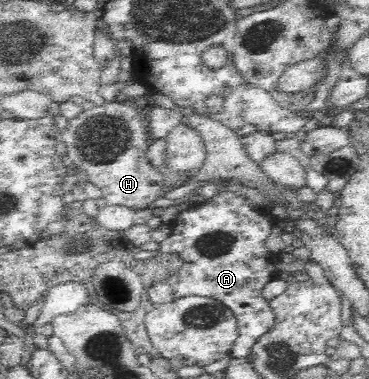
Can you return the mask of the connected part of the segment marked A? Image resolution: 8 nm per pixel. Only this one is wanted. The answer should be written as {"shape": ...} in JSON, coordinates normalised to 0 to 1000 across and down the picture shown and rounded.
{"shape":[[[593,507],[545,541],[520,541],[515,551],[488,562],[461,588],[461,620],[431,644],[428,665],[480,670],[504,686],[499,702],[472,718],[439,747],[423,747],[404,765],[404,789],[417,805],[436,805],[504,781],[542,781],[591,792],[621,813],[642,839],[648,889],[629,916],[626,939],[634,947],[661,947],[680,931],[683,916],[707,887],[726,881],[748,855],[748,826],[732,799],[710,781],[713,763],[737,739],[732,702],[745,702],[751,670],[724,660],[724,623],[737,609],[734,567],[726,557],[691,554],[661,520],[623,507]]]}

